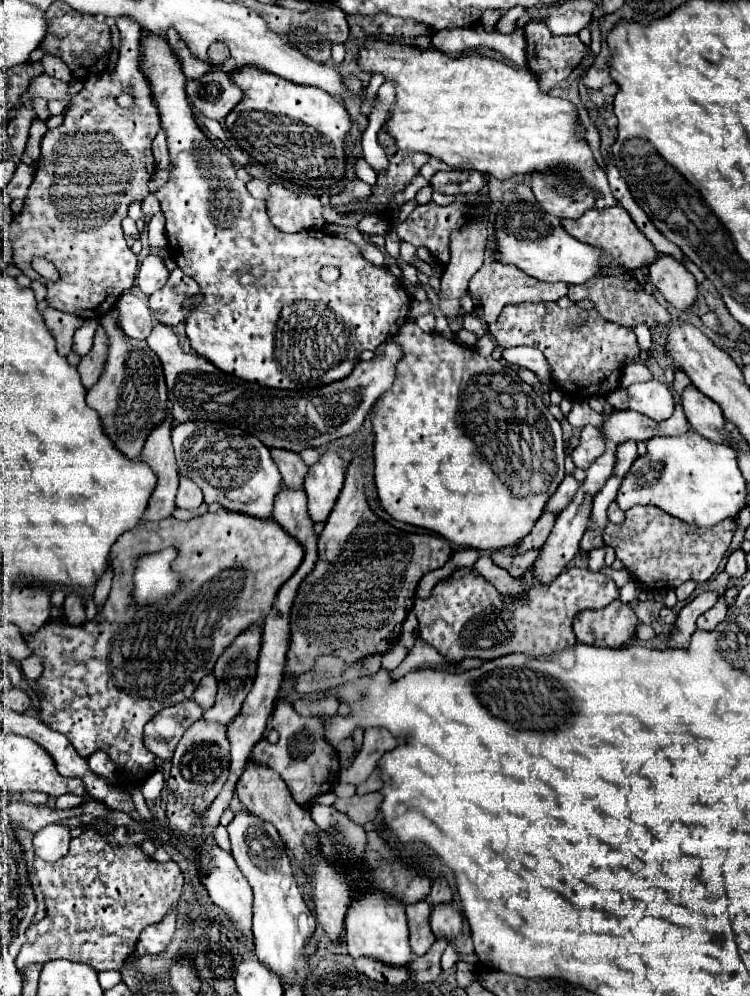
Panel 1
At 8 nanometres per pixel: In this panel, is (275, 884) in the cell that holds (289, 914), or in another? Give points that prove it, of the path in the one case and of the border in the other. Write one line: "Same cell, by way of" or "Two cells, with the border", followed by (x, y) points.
Same cell, by way of (287, 915)

